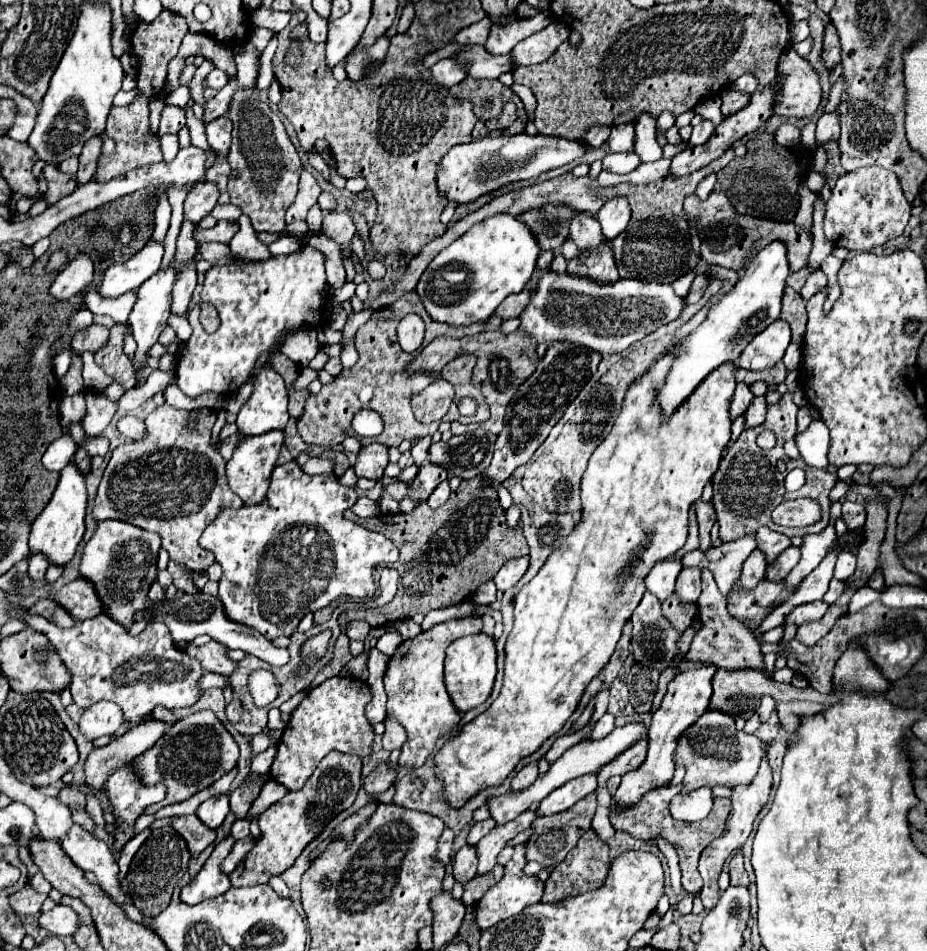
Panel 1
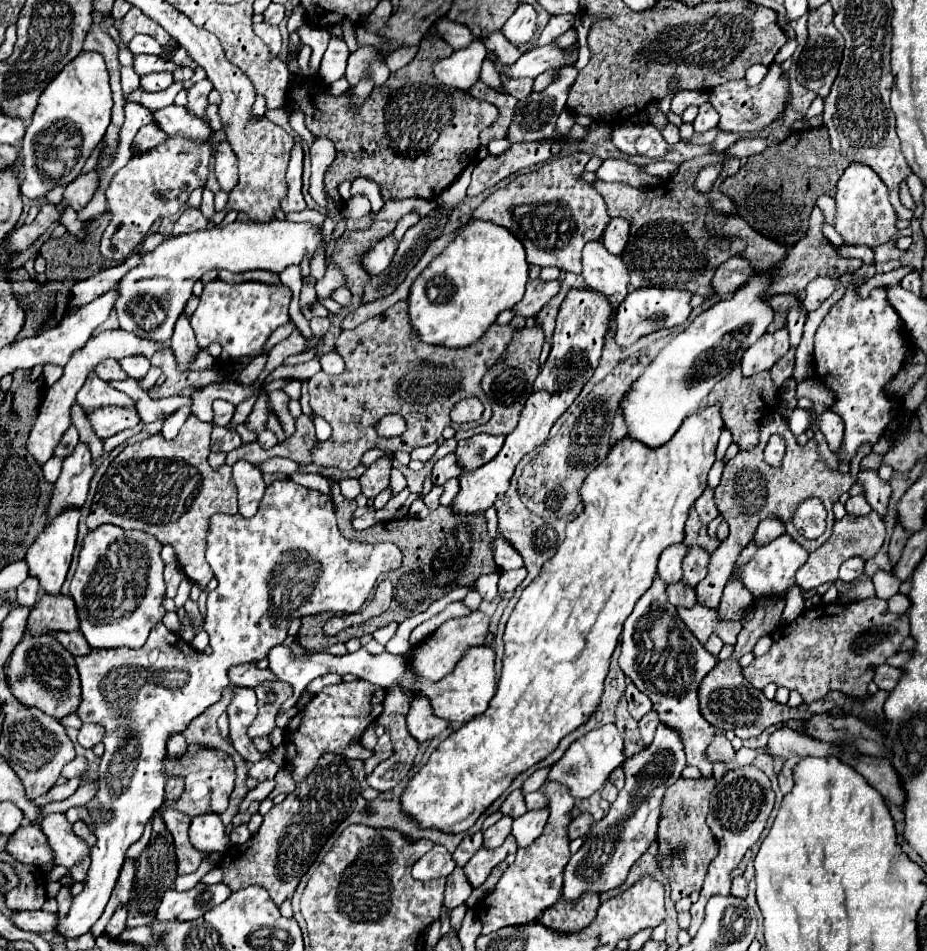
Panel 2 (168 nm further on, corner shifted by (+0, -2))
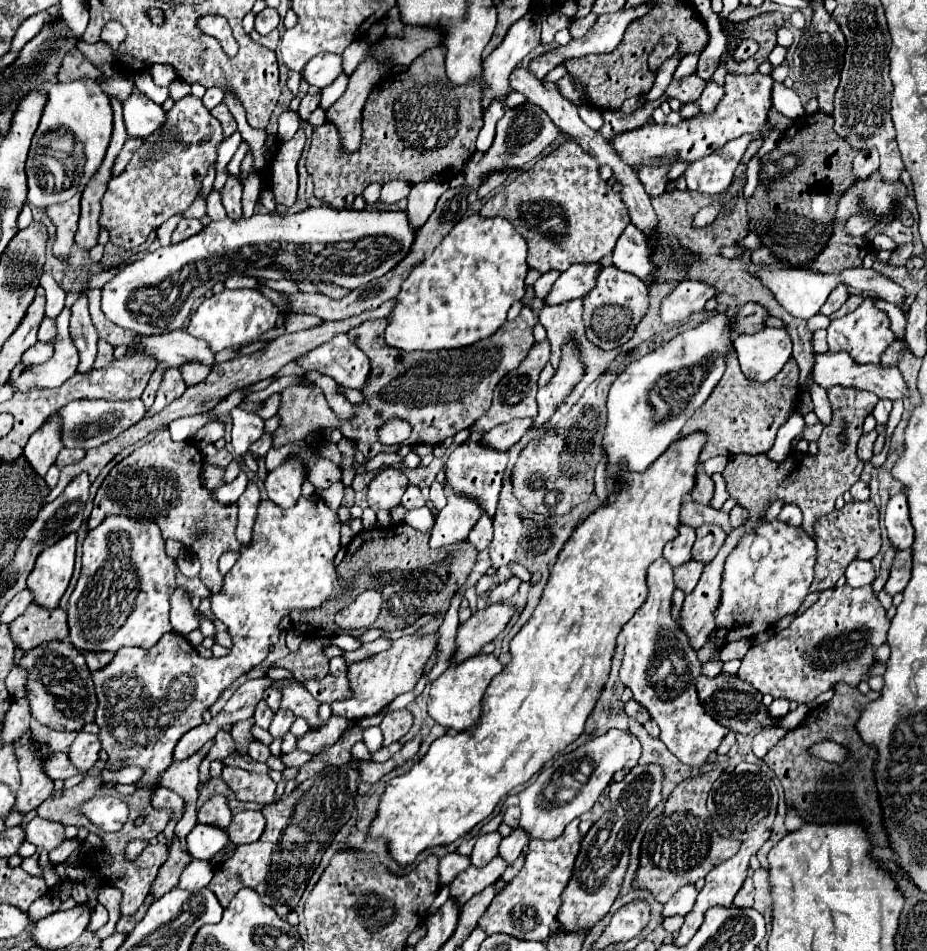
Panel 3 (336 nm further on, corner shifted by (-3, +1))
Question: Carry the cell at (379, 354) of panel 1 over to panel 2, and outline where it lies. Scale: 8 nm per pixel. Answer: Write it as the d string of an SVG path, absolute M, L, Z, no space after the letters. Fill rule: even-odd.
M407 300L397 302L377 318L371 318L353 330L341 332L337 336L335 350L345 356L345 372L339 376L319 372L309 382L309 406L313 414L325 418L333 428L331 440L315 446L313 464L351 470L361 462L361 456L367 450L381 448L391 452L411 452L413 448L437 442L447 426L453 426L455 430L469 430L485 424L491 418L491 404L481 388L481 380L507 350L515 332L517 328L513 326L495 324L475 346L463 350L427 346L417 342L417 338L411 334ZM469 396L483 402L483 416L477 422L453 424L449 420L451 408ZM391 412L405 418L407 432L399 438L383 440L375 432L375 422Z

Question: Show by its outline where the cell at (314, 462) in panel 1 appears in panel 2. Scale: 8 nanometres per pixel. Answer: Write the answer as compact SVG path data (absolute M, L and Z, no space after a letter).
M269 458L269 460L265 460L261 464L255 464L255 466L259 470L263 470L263 474L267 474L267 472L281 472L281 474L291 476L293 472L299 470L299 466L293 460L289 460L289 458Z

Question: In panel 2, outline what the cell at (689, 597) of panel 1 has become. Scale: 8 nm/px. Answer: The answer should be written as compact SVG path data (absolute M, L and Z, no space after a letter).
M691 546L683 558L683 580L691 586L699 584L707 574L709 558L711 556L707 550L703 550L701 546Z

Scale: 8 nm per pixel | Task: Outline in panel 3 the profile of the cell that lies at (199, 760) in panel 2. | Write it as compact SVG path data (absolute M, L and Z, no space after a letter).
M214 793L200 809L198 809L198 823L208 823L208 825L216 825L216 827L222 827L226 829L228 823L230 823L230 807L228 807L228 801L224 795L220 793Z

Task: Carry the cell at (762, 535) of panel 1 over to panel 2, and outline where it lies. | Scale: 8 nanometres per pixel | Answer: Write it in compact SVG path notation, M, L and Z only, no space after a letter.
M783 534L779 538L775 538L773 542L759 546L757 552L753 554L753 558L747 564L739 566L739 582L743 582L743 586L751 592L753 600L763 600L763 598L785 598L787 590L797 586L795 582L795 572L807 562L809 552L797 544L789 534Z

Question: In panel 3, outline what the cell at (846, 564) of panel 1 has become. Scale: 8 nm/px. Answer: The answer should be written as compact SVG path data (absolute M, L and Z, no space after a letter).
M854 561L846 567L846 583L850 587L864 587L874 581L874 567L870 561Z

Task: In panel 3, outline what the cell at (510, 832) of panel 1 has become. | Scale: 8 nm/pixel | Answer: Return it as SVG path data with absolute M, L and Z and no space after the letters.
M496 855L486 867L468 867L466 871L462 871L460 875L456 875L456 879L450 883L450 895L464 905L472 895L480 893L482 889L486 889L488 885L492 885L506 869L506 863L502 863L502 857Z

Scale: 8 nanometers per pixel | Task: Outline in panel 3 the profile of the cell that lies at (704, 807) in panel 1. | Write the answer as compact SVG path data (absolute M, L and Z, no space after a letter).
M656 559L648 567L648 599L646 603L634 613L634 617L622 627L622 635L626 637L626 651L620 667L620 681L632 689L634 699L642 703L652 719L660 727L660 739L666 743L666 747L682 761L682 763L708 763L710 753L714 753L724 739L724 735L730 731L716 723L700 705L698 693L696 693L696 679L702 675L702 663L690 647L688 635L682 631L682 625L672 617L672 593L674 593L674 581L672 581L672 567L664 559Z

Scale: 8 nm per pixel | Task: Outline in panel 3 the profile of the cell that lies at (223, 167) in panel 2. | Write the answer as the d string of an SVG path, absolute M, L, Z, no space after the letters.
M228 175L228 181L226 181L224 189L222 189L222 203L226 207L228 217L232 217L232 219L242 217L240 199L242 199L242 183L240 183L240 179L236 175Z

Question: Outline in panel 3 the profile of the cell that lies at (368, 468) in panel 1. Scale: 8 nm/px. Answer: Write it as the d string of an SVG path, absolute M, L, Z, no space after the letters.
M386 467L376 473L376 477L368 483L368 505L378 509L392 509L400 503L404 491L408 487L408 479L400 469Z

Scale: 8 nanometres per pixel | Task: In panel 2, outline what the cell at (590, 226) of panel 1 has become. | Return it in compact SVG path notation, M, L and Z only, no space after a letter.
M589 242L583 248L583 278L587 288L603 296L627 296L629 270L619 256L607 252L603 242Z

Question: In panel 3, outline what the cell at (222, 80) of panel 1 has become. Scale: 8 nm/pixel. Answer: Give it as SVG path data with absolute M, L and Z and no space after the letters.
M186 95L184 99L176 101L176 105L166 115L166 125L152 135L146 137L146 145L142 145L122 175L114 177L108 183L108 191L102 197L102 215L100 225L110 231L110 241L122 249L136 249L140 247L152 229L160 227L164 221L168 221L176 213L184 213L196 199L196 195L202 189L202 179L206 177L208 169L218 159L218 147L224 141L222 125L220 121L204 107L202 99L194 95Z

